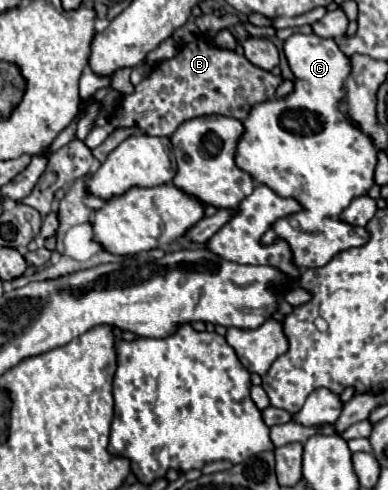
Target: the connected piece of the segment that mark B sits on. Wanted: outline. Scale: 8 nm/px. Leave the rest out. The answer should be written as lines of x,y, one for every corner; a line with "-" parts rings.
195,39
181,45
175,57
161,61
139,85
135,85
135,91
121,99
119,109
107,121
107,125
91,129
85,145
95,149
113,131
123,127
137,127
145,135
171,137
181,123
203,115
227,115
245,121
255,105
275,97
275,89
281,83
281,75
257,69
243,55
219,49
207,39

